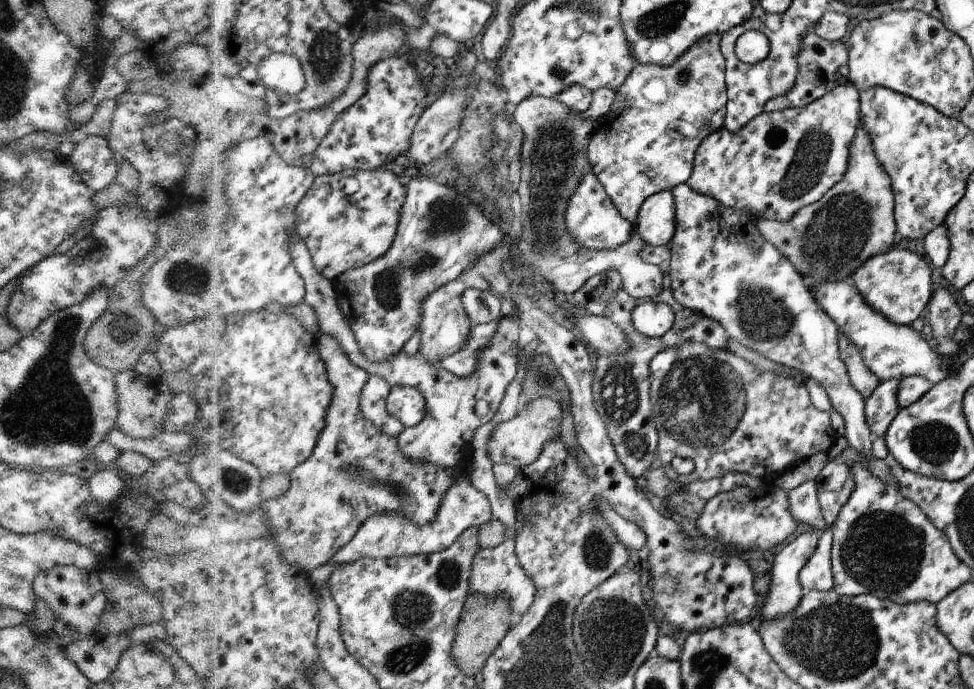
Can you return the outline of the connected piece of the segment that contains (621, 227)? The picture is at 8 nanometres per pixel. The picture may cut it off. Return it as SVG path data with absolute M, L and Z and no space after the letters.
M594 173L586 174L569 204L565 214L565 224L568 233L582 248L616 250L618 246L624 246L626 242L630 242L630 238L634 236L636 227L621 214L617 206L614 206L604 184Z

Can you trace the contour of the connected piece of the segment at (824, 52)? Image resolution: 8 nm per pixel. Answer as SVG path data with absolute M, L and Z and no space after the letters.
M813 30L806 33L805 42L802 45L799 63L801 72L797 85L786 96L773 98L765 105L764 112L778 112L788 108L803 107L817 98L824 97L827 92L833 92L837 86L849 82L849 64L846 46L841 41L828 42L820 38Z

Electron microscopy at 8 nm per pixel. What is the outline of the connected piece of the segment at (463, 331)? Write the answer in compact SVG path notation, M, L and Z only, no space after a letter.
M470 268L457 281L450 282L448 286L444 286L442 290L434 292L426 302L425 321L422 322L422 348L421 352L428 358L428 362L439 364L442 358L456 354L458 350L466 346L469 341L469 336L472 333L473 324L470 322L470 317L464 310L462 304L462 295L465 290L470 288L481 291L490 291L491 283L485 278L482 270L478 268Z

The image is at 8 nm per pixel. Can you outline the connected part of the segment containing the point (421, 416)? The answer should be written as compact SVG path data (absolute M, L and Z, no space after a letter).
M394 386L388 406L390 412L408 428L421 425L429 413L429 404L424 392L412 386Z

